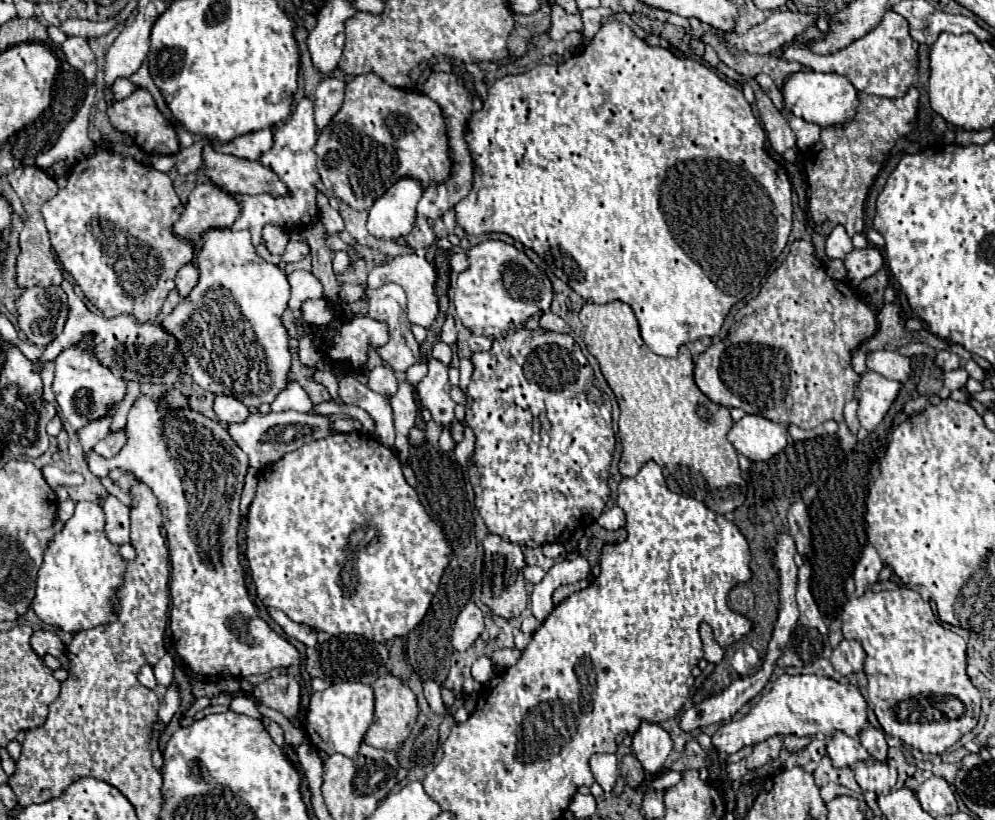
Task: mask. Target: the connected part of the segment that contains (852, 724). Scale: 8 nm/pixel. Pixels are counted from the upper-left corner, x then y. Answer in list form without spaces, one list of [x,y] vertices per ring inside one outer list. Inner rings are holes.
[[[782,674],[774,682],[772,690],[760,698],[760,704],[752,706],[742,720],[720,726],[720,730],[712,736],[712,746],[718,752],[734,754],[770,736],[830,736],[834,730],[840,730],[850,738],[856,738],[868,722],[866,710],[866,700],[852,684],[840,684],[832,678],[818,678],[814,674]]]

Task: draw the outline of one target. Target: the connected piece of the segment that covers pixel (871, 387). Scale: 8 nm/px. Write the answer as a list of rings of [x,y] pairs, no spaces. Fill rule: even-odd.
[[[868,370],[860,376],[856,390],[858,390],[858,420],[868,432],[872,432],[882,422],[888,408],[896,400],[900,384],[896,380],[884,378],[882,374]]]

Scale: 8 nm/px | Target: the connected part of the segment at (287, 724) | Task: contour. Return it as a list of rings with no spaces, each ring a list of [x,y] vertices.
[[[258,704],[258,710],[260,710],[262,716],[268,716],[268,718],[272,718],[274,722],[278,722],[278,724],[282,726],[282,730],[284,730],[284,734],[286,734],[286,744],[290,744],[290,746],[296,748],[296,746],[308,742],[306,734],[304,734],[300,728],[294,728],[292,722],[290,722],[288,718],[284,718],[284,714],[280,714],[280,712],[276,712],[276,710],[268,710],[268,706],[260,706],[260,704]]]

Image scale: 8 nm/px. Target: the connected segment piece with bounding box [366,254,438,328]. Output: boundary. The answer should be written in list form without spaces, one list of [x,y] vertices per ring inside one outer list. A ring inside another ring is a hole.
[[[406,254],[406,256],[394,256],[392,262],[388,264],[380,264],[374,266],[374,270],[368,274],[368,290],[376,290],[376,286],[384,286],[384,284],[398,284],[404,288],[406,296],[408,296],[408,320],[412,324],[430,328],[432,322],[436,320],[438,314],[438,298],[436,298],[436,290],[434,290],[434,282],[436,282],[436,272],[432,268],[432,264],[418,254]]]

